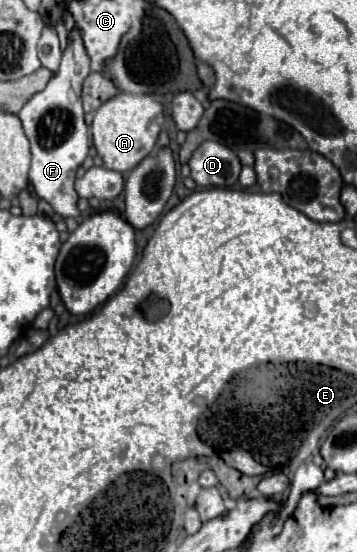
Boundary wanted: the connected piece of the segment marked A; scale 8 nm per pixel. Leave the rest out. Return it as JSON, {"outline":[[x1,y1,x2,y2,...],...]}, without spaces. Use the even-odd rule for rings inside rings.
{"outline":[[121,90,112,99,108,99,94,113,92,121,92,141,98,155,104,161,104,167,118,173,134,169,142,159,146,159,154,151,162,123,164,123,164,107,150,95,124,93]]}

